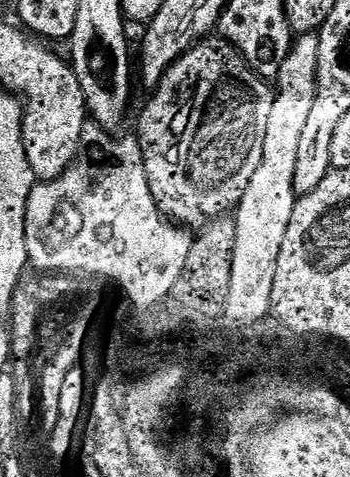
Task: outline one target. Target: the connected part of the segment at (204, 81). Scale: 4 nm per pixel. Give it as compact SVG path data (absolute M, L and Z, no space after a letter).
M206 36L187 53L170 66L169 71L161 77L161 83L152 91L153 99L145 106L145 111L141 114L141 120L137 124L135 136L141 143L143 160L147 168L147 178L151 184L151 194L155 196L155 202L162 214L170 223L182 228L204 227L206 224L226 217L230 212L236 211L238 204L243 200L243 192L251 184L251 176L255 176L255 171L259 169L259 164L263 160L263 142L267 136L267 124L271 120L271 110L275 90L266 79L259 77L250 66L245 65L244 56L234 48L230 42L225 41L220 36Z

